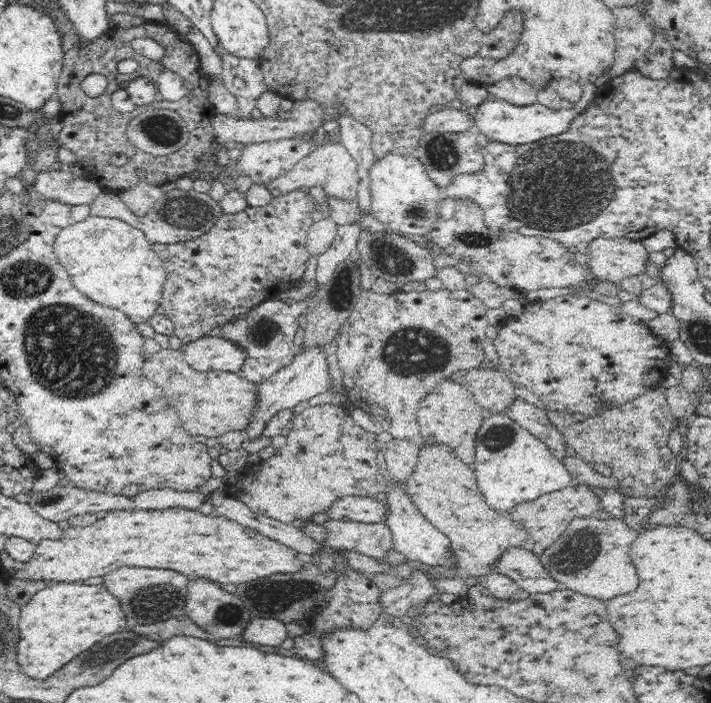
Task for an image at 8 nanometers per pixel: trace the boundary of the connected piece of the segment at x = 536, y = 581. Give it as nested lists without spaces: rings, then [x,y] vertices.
[[[522,547],[506,549],[496,564],[497,572],[508,575],[528,594],[550,594],[563,586],[542,566],[538,555]]]

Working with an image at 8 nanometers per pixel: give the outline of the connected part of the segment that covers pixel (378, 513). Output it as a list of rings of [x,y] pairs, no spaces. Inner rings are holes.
[[[350,495],[335,498],[325,510],[327,520],[344,520],[359,523],[384,523],[385,503],[375,498]]]

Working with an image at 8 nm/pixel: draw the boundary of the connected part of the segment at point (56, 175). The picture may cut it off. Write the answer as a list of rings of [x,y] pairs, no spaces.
[[[60,165],[35,175],[34,190],[43,198],[70,206],[92,204],[102,188],[94,181],[81,176],[80,170],[61,170]]]

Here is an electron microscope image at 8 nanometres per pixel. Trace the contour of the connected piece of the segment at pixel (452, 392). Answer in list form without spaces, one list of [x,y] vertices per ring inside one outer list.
[[[442,380],[418,407],[420,434],[426,446],[430,444],[450,446],[458,454],[458,458],[466,464],[472,464],[476,460],[476,434],[483,424],[484,416],[482,416],[483,408],[469,390],[460,384]]]

